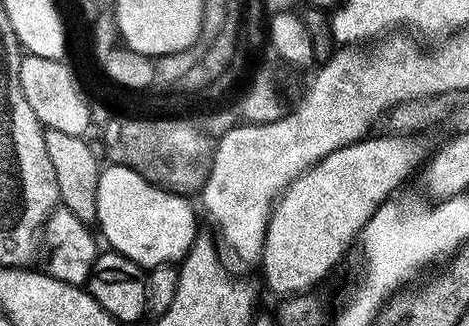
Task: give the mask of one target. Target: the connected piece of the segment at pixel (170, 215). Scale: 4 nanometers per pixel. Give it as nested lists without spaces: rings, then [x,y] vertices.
[[[104,166],[99,172],[95,214],[98,230],[101,235],[103,230],[102,238],[105,243],[107,238],[110,250],[119,251],[144,269],[162,263],[178,264],[193,245],[197,234],[195,211],[187,203],[184,196],[154,187],[132,167]]]

